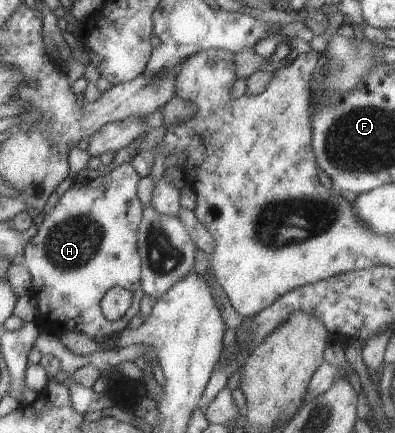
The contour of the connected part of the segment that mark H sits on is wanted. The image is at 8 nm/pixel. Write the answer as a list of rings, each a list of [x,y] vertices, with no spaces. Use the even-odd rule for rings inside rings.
[[[123,163],[110,169],[109,174],[86,180],[84,184],[74,184],[60,196],[54,210],[42,216],[37,224],[37,232],[24,246],[21,260],[30,274],[32,284],[30,296],[35,299],[38,313],[46,320],[58,322],[63,331],[82,332],[94,340],[108,339],[126,328],[133,317],[139,315],[138,304],[143,295],[140,286],[141,260],[137,251],[138,226],[142,216],[142,205],[136,196],[139,176],[132,164]],[[118,287],[132,294],[128,310],[116,320],[108,320],[101,311],[100,299],[108,288]]]

